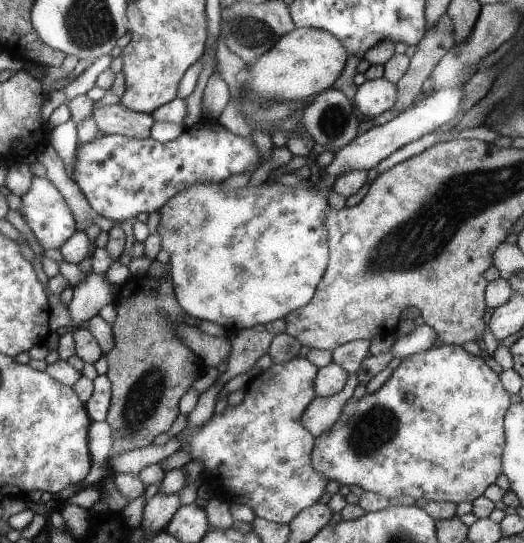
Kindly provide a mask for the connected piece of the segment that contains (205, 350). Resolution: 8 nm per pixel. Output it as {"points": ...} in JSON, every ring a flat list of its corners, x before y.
{"points":[[176,323,176,333,184,339,184,342,195,351,199,357,204,359,204,364,210,367,217,367,220,363,230,357,232,343,228,337,212,337,208,333,203,333,196,327,178,325]]}

